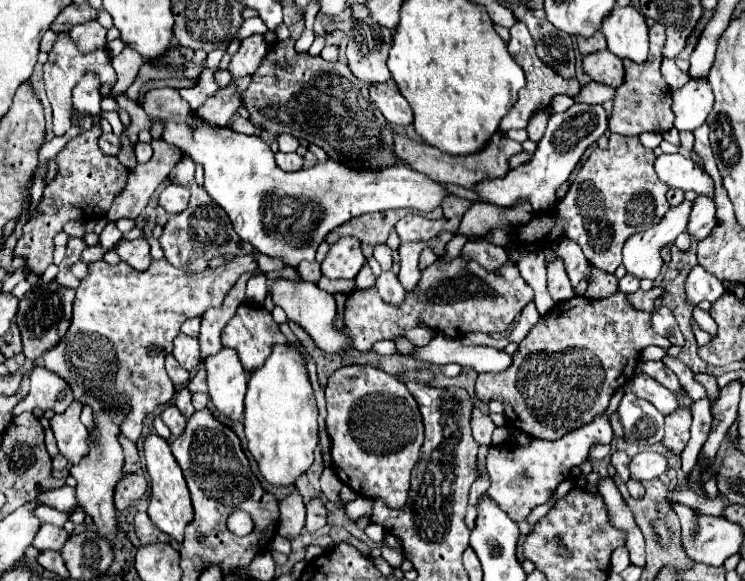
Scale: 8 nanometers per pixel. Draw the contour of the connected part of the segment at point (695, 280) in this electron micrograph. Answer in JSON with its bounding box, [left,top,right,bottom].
[686,266,726,304]

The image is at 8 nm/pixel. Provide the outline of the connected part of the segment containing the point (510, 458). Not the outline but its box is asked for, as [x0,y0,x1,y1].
[486,412,614,522]

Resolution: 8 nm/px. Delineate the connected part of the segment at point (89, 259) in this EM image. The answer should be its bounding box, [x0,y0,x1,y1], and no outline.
[80,242,106,264]

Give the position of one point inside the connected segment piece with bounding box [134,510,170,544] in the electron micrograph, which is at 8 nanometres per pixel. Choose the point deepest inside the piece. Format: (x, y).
(148, 533)

